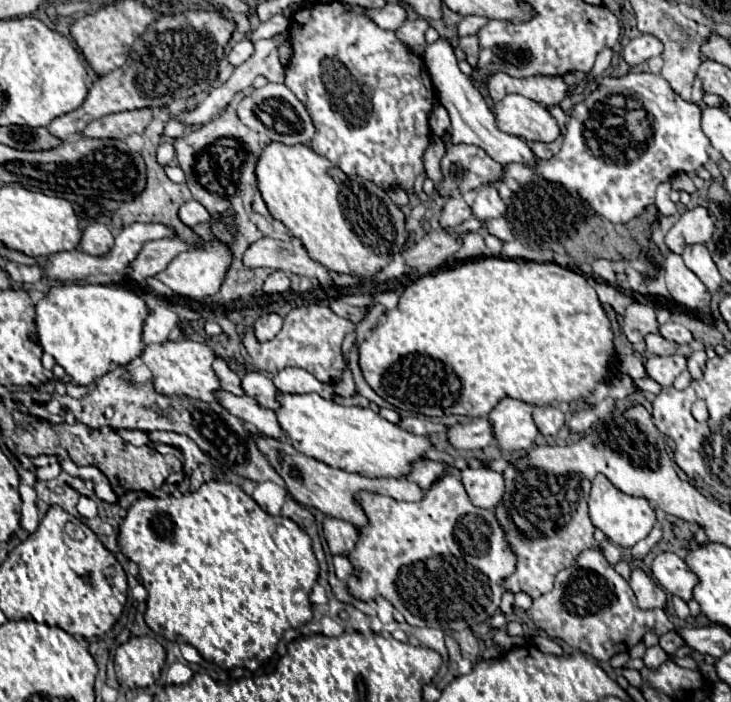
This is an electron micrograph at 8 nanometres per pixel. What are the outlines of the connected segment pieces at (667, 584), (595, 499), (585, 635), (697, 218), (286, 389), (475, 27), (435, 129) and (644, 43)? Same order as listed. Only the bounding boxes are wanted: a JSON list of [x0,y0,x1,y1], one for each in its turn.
[[651,553,699,601],[589,475,657,547],[527,549,673,661],[665,207,715,253],[273,367,333,399],[459,15,489,35],[429,105,449,137],[623,35,663,67]]

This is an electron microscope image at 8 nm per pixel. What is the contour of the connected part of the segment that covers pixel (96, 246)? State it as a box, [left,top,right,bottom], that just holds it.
[79,223,113,255]

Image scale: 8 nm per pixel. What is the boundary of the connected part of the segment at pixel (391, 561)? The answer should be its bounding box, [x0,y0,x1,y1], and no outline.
[347,473,515,629]

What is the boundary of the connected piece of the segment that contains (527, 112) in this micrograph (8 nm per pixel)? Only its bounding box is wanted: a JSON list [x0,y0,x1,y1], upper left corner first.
[493,95,563,143]

